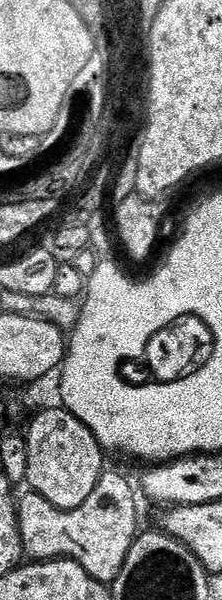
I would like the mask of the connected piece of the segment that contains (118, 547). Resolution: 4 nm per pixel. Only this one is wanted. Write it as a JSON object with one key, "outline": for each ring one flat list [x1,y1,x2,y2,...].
{"outline":[[104,471,100,475,92,495,88,495,88,499,84,499,84,503,80,503,80,507,75,509,57,509,39,493,26,491,16,501,23,554,34,563,69,559,84,567,84,571,88,571,92,579,103,583,114,582,140,532,139,494,136,489,135,493,124,474,110,471]]}

